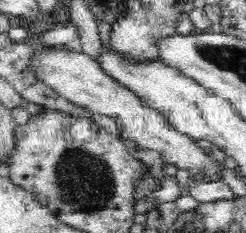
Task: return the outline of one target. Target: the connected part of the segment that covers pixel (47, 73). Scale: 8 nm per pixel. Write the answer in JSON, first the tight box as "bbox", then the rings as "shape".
{"bbox":[32,47,223,182],"shape":[[[51,47],[50,51],[36,55],[36,58],[32,59],[32,66],[36,68],[40,80],[54,88],[60,96],[74,105],[89,109],[93,114],[112,117],[117,121],[122,135],[137,143],[142,149],[155,151],[165,164],[176,165],[178,170],[184,169],[190,175],[202,177],[205,182],[222,180],[223,164],[204,152],[195,139],[171,127],[159,111],[146,107],[135,91],[108,75],[100,63],[90,59],[88,55],[63,47]]]}

